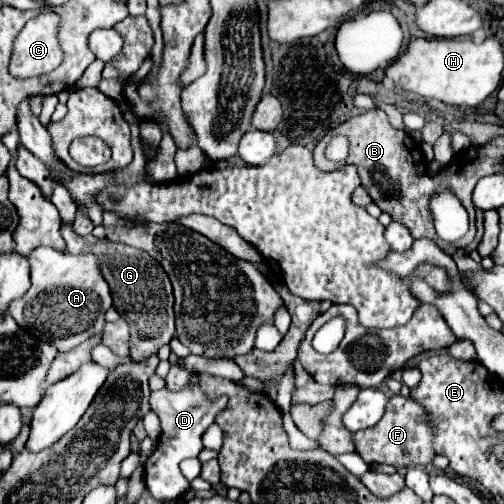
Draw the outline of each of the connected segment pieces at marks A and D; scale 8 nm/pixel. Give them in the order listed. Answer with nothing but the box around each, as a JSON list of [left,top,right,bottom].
[[9,246,113,352],[145,374,227,500]]

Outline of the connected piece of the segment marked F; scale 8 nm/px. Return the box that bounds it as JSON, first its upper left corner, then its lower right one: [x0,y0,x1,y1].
[353,394,435,470]

